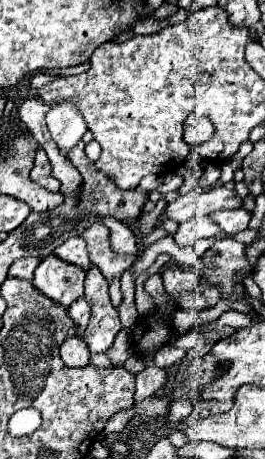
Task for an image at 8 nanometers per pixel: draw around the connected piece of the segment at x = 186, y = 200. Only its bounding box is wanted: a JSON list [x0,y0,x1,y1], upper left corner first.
[164,185,240,223]

